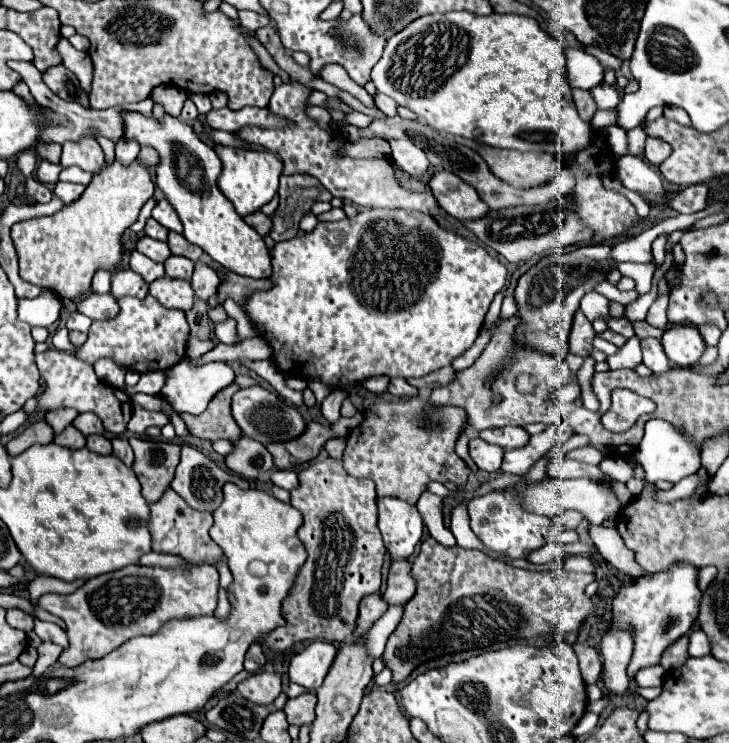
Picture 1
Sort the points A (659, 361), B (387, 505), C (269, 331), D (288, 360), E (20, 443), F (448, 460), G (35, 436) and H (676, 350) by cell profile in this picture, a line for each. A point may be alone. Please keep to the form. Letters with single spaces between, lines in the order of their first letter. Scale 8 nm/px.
A
B
C D
E G
F
H

